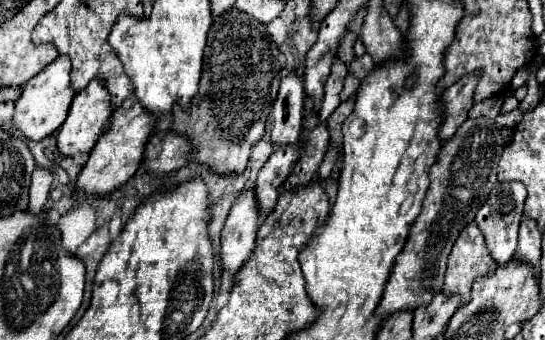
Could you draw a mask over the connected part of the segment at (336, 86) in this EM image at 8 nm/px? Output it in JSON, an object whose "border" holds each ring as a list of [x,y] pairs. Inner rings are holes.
{"border":[[[336,58],[332,76],[324,84],[324,100],[322,100],[322,108],[318,112],[320,122],[326,122],[330,118],[330,114],[334,112],[334,108],[338,108],[338,104],[342,102],[340,94],[344,90],[344,78],[346,78],[346,66]]]}

